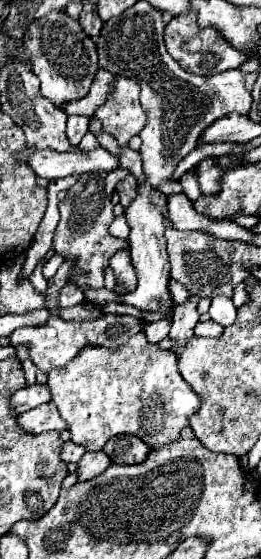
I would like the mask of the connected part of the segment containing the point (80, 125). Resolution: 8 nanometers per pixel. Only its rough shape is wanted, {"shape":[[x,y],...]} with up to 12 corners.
{"shape":[[68,117],[66,135],[78,145],[88,131],[88,117]]}

